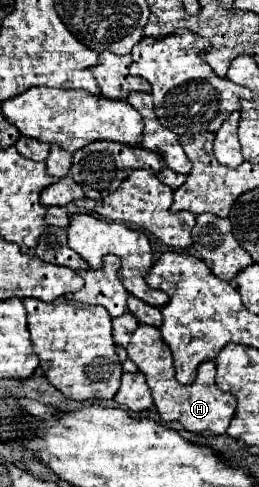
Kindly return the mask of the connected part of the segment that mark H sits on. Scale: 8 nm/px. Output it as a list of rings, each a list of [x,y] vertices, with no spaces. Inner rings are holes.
[[[140,325],[128,347],[128,357],[138,365],[138,369],[144,373],[146,383],[152,391],[154,405],[158,409],[158,415],[162,421],[178,421],[186,431],[192,433],[208,433],[208,435],[224,435],[232,417],[236,415],[236,397],[232,393],[224,393],[216,387],[216,365],[214,361],[206,361],[198,369],[198,377],[192,385],[178,385],[174,381],[174,365],[172,365],[172,353],[170,347],[160,337],[160,329],[150,325]]]

